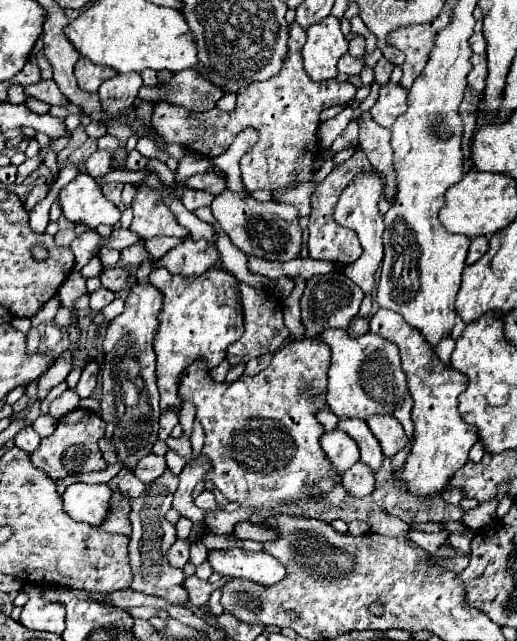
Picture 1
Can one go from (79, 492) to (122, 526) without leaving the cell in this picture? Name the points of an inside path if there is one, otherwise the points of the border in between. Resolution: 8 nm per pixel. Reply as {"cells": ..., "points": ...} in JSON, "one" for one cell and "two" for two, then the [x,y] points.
{"cells":"two","points":[[100,527],[100,524],[102,524],[104,518],[106,517],[109,501],[111,501],[111,495],[113,491]]}

